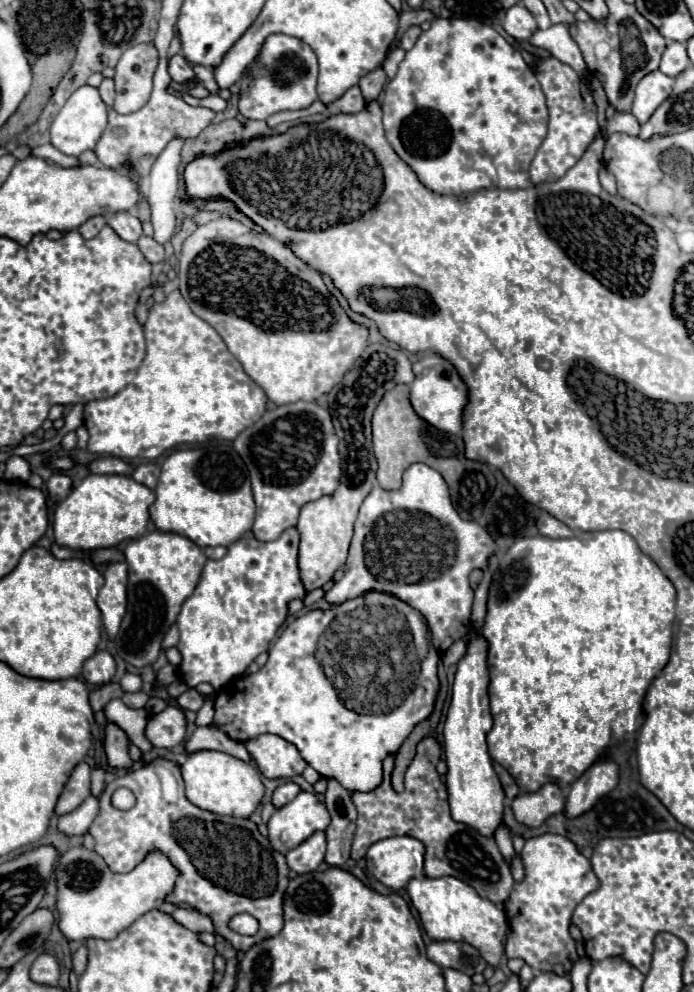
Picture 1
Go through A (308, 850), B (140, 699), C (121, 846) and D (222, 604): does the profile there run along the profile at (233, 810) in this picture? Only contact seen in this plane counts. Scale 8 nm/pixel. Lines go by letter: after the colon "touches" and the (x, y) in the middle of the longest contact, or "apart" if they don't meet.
A: apart
B: apart
C: touches (229, 815)
D: apart

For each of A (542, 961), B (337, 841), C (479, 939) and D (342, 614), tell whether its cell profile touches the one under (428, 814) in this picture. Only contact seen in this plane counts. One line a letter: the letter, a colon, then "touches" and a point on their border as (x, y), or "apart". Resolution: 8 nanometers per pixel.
A: touches (508, 895)
B: touches (356, 824)
C: touches (467, 884)
D: touches (369, 789)

